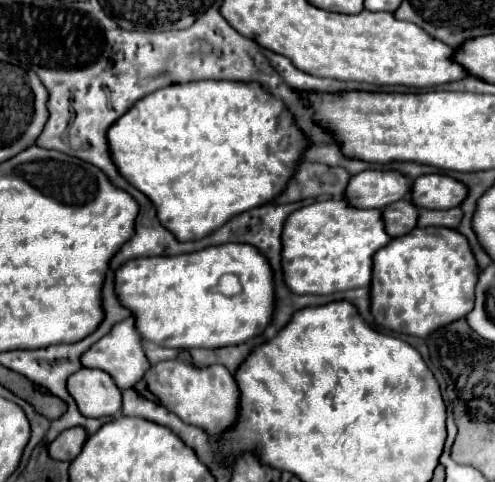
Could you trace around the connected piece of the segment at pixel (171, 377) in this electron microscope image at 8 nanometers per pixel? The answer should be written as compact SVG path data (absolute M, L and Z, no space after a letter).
M186 357L168 359L152 365L144 375L144 383L148 383L148 391L156 397L160 405L178 415L184 423L202 427L210 435L218 435L236 421L240 393L232 373L224 365L196 367L186 361Z

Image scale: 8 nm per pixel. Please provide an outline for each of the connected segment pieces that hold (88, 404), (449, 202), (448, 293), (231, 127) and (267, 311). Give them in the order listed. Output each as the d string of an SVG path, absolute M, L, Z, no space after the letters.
M80 369L68 377L68 393L86 417L112 417L122 407L122 393L100 369Z
M422 175L412 183L410 201L416 207L448 209L458 207L466 197L466 189L460 181L446 175Z
M416 227L408 235L392 239L372 259L370 313L380 327L414 337L428 337L432 331L466 317L474 307L474 287L478 281L478 265L464 235L448 227Z
M196 81L196 83L170 85L164 89L158 89L158 91L150 93L148 97L140 99L134 107L130 107L108 129L108 151L112 151L112 163L116 163L116 167L120 167L120 175L124 175L124 179L132 187L142 191L154 203L158 221L180 241L202 239L204 235L222 227L230 217L234 217L242 211L260 207L260 205L268 203L270 199L274 199L284 189L288 179L294 175L294 169L296 169L298 161L302 159L306 143L308 143L306 135L294 125L294 117L290 115L290 111L286 109L286 105L278 97L264 91L264 87L260 87L258 83L236 83L236 81Z
M242 243L214 245L174 257L132 259L114 271L114 289L120 305L134 315L140 337L160 347L238 345L262 335L274 313L270 265L256 247Z

